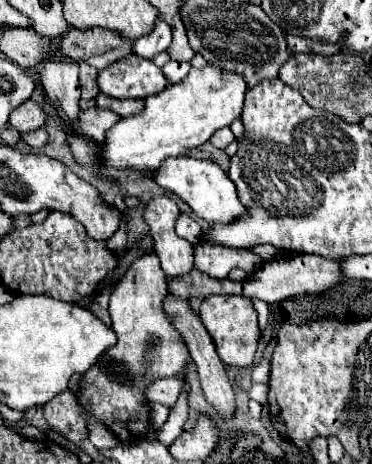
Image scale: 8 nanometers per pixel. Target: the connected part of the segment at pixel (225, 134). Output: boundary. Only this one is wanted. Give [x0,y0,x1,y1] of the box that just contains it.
[211,126,235,150]

